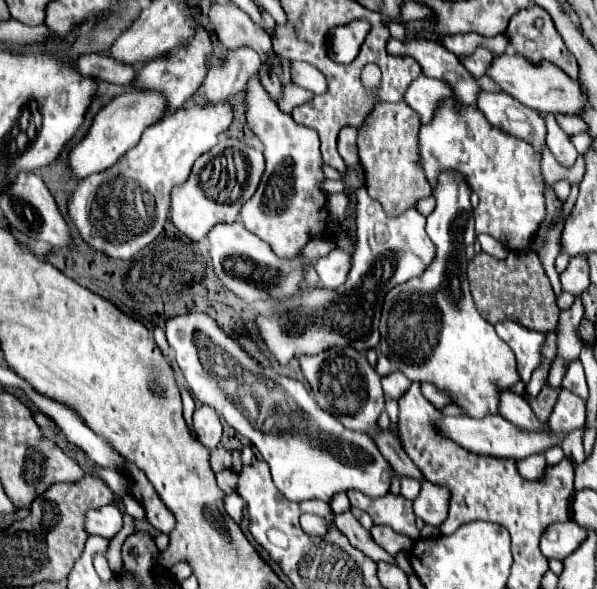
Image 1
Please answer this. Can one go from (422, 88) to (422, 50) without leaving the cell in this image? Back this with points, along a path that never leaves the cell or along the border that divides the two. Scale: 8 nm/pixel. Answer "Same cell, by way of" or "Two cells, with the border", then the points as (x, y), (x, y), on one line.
Two cells, with the border (422, 74), (444, 81), (453, 91), (454, 98)

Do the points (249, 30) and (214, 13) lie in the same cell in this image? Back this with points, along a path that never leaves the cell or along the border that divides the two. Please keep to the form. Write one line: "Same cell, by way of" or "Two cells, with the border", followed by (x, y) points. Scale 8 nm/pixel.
Same cell, by way of (231, 16)

